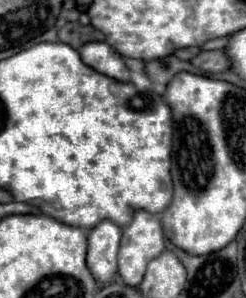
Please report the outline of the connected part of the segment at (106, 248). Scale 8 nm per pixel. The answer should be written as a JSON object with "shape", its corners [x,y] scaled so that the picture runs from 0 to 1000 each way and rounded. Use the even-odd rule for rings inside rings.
{"shape":[[[411,742],[362,775],[362,836],[354,836],[354,896],[394,943],[451,943],[476,916],[476,856],[484,856],[492,762],[451,742]]]}

